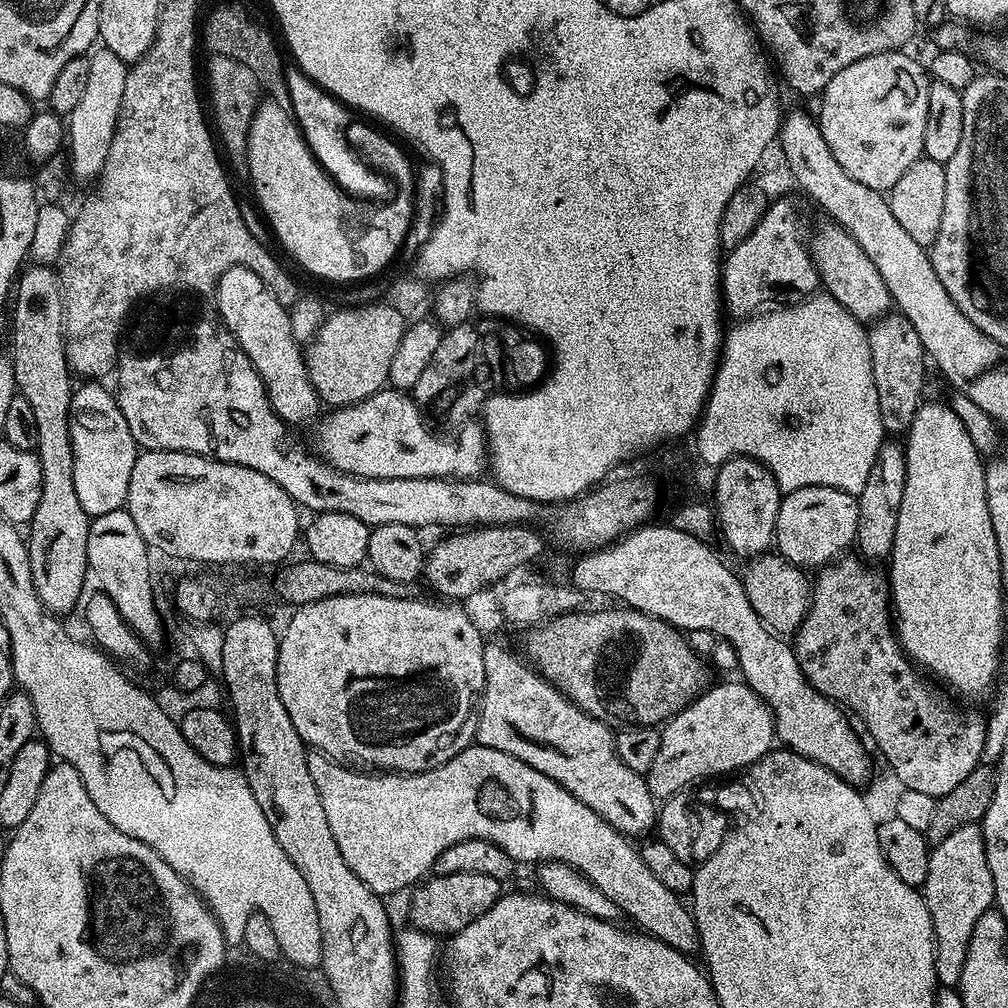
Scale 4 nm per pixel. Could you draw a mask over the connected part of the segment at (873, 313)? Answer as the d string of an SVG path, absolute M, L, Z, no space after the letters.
M824 222L816 233L810 236L812 260L816 263L816 272L820 276L823 291L842 305L858 321L875 322L881 316L889 315L893 307L890 290L882 282L874 262L866 258L866 250L854 242L854 238L835 222Z

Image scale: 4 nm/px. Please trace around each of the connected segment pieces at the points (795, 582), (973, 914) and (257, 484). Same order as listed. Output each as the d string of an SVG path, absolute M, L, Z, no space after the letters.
M765 554L747 561L748 569L742 572L746 598L754 606L754 614L777 636L791 637L800 629L812 602L812 586L805 569L797 568L779 554Z
M979 823L955 829L941 844L929 851L928 873L922 895L934 926L937 985L940 988L956 988L962 978L962 966L970 950L974 926L978 926L978 918L982 918L982 914L993 907L996 898L994 878L986 862L984 833Z
M141 451L130 473L126 507L149 549L156 551L157 548L176 560L197 560L200 564L276 566L291 557L288 555L295 550L296 544L298 548L302 536L298 505L278 482L266 478L266 474L258 474L258 470L189 452Z

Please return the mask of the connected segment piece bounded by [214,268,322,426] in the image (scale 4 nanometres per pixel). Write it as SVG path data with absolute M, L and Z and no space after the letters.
M249 268L226 270L226 274L222 274L216 284L215 296L214 307L220 319L228 327L246 358L250 358L254 370L258 370L270 398L270 406L280 415L280 419L288 426L304 424L312 419L315 421L321 415L322 397L310 382L306 356L290 330L288 308L284 303Z

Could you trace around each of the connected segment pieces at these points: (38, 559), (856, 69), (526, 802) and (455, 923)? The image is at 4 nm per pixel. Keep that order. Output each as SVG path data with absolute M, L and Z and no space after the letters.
M33 263L31 267L25 267L14 284L14 303L10 308L10 313L12 312L10 359L17 393L24 396L26 402L30 402L31 408L34 409L34 418L38 425L35 454L42 466L42 498L38 498L38 510L34 510L34 518L27 529L29 532L26 532L30 574L36 597L43 602L45 609L53 614L61 614L60 612L70 611L76 603L79 605L86 592L84 579L87 581L90 576L86 558L86 538L90 518L86 510L82 510L82 502L78 502L78 493L74 490L74 452L70 442L70 402L74 383L72 384L73 377L68 370L64 349L64 297L60 294L60 277L49 265Z
M904 50L879 52L858 62L850 62L846 70L838 70L838 74L830 78L819 97L818 123L822 138L826 138L826 146L830 146L838 166L842 166L850 178L862 182L862 186L870 186L870 190L881 194L887 193L894 182L898 182L898 178L902 178L902 174L906 174L906 170L910 170L910 166L914 166L914 162L924 156L930 76L923 63L919 64L906 53Z
M473 742L442 766L429 772L407 774L347 768L315 750L309 751L308 765L310 778L314 778L314 786L318 786L318 798L322 798L322 810L326 810L326 822L330 822L330 831L334 834L334 842L338 842L338 850L342 850L342 858L346 858L346 866L350 866L350 870L354 870L354 874L358 874L358 878L381 898L419 885L435 869L438 854L454 846L454 842L485 840L506 850L520 866L536 866L545 860L569 864L594 882L594 886L598 886L625 917L633 920L631 923L639 931L647 932L685 954L699 949L696 919L689 905L685 901L683 904L677 893L654 878L650 866L642 862L639 847L617 828L611 828L598 813L590 810L590 806L574 798L558 782L502 750Z
M432 874L412 894L412 905L408 908L408 916L412 920L409 921L431 932L437 938L451 938L466 926L470 926L474 918L482 918L482 914L486 914L486 910L490 910L490 906L498 902L498 898L502 895L502 884L490 874L445 876Z

